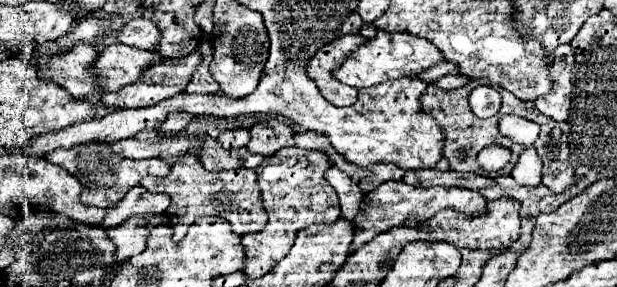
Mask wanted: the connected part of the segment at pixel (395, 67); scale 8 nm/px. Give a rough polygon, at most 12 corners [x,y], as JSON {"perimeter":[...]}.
{"perimeter":[[383,30],[333,76],[367,88],[415,76],[441,52],[413,34]]}

